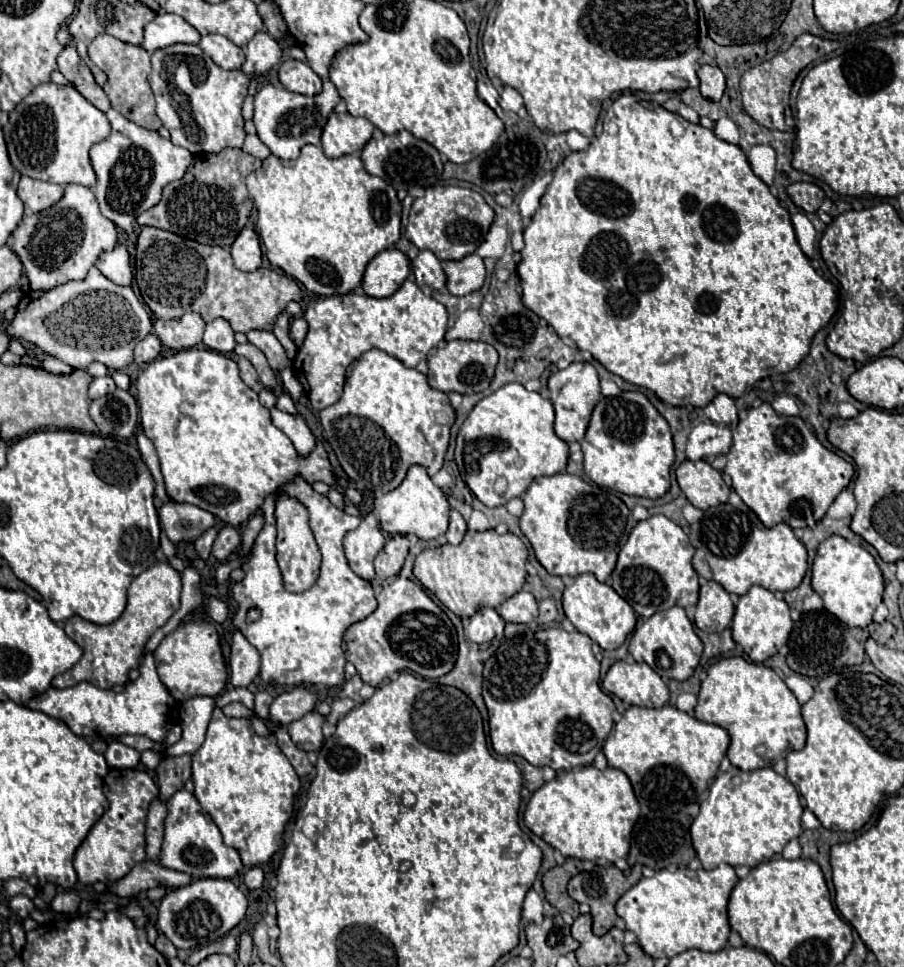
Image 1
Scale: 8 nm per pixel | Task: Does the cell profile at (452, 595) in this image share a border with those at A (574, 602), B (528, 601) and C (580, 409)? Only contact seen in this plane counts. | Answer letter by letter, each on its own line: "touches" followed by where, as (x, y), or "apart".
A: apart
B: touches (510, 597)
C: apart

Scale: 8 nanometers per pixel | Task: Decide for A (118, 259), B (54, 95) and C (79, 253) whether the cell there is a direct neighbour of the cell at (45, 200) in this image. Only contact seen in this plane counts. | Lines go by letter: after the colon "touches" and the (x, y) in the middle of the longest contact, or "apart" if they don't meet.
A: apart
B: touches (42, 180)
C: touches (49, 206)

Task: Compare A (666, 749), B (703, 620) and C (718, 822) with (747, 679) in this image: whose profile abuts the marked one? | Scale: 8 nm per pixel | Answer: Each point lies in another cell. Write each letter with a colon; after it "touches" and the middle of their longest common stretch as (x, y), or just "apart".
A: touches (718, 726)
B: apart
C: touches (752, 770)

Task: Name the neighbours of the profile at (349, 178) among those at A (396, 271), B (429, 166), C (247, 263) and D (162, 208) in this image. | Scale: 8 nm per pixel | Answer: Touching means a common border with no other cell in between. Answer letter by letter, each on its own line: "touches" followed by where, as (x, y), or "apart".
A: touches (370, 260)
B: touches (375, 175)
C: touches (259, 239)
D: touches (246, 185)

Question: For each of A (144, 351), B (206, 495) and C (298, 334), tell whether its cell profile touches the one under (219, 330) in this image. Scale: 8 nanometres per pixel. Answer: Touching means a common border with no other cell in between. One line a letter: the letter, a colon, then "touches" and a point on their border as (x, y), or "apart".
A: apart
B: touches (216, 351)
C: apart

